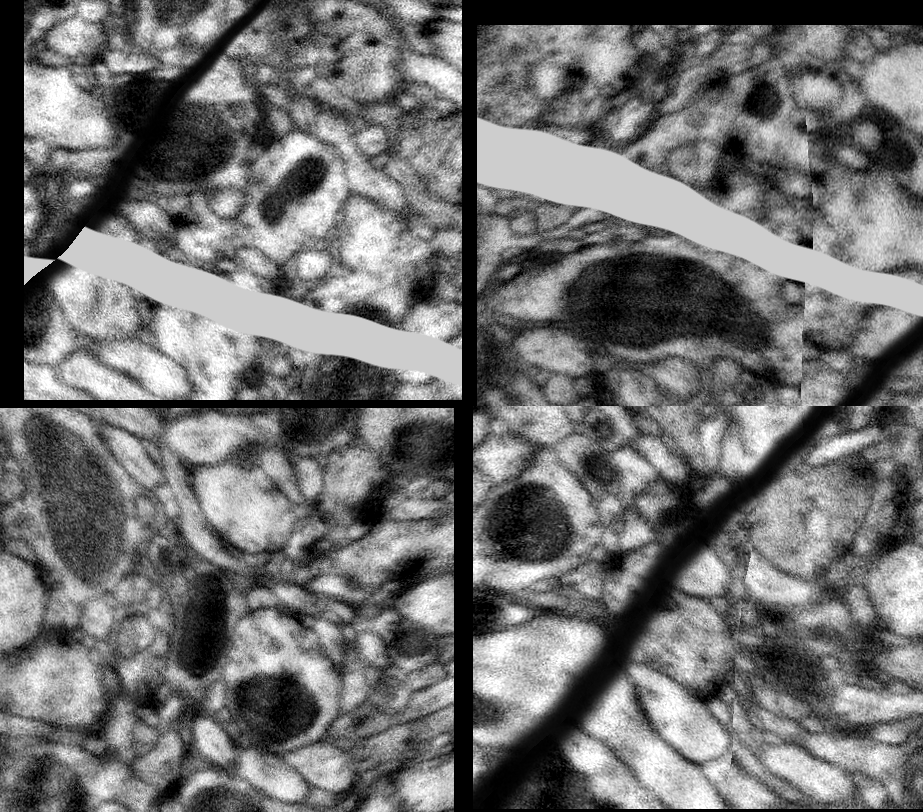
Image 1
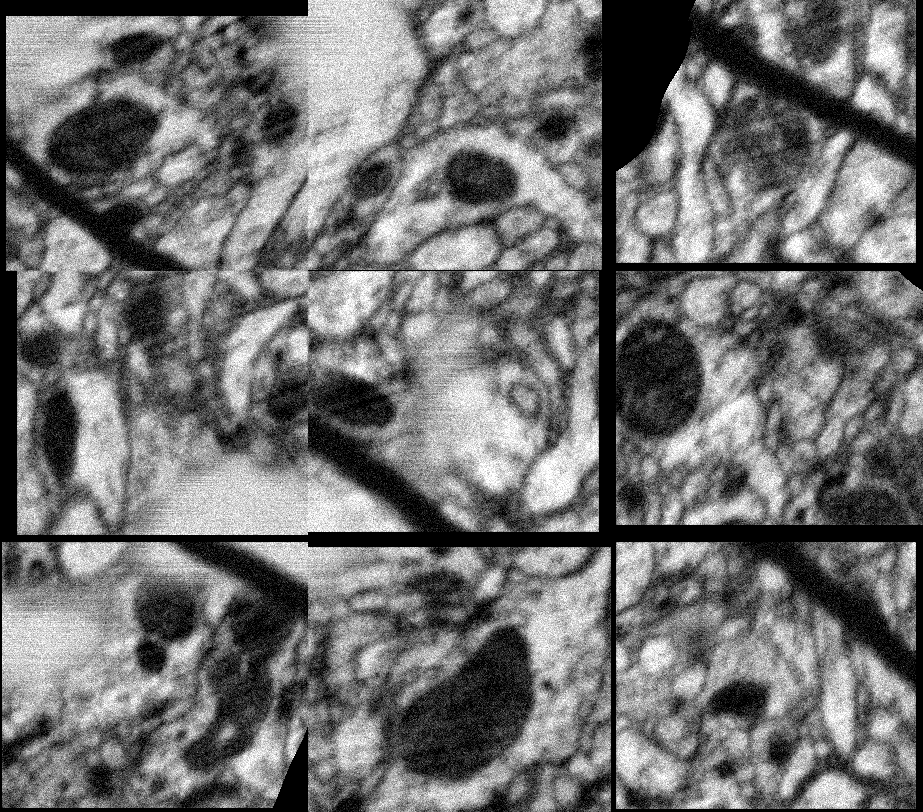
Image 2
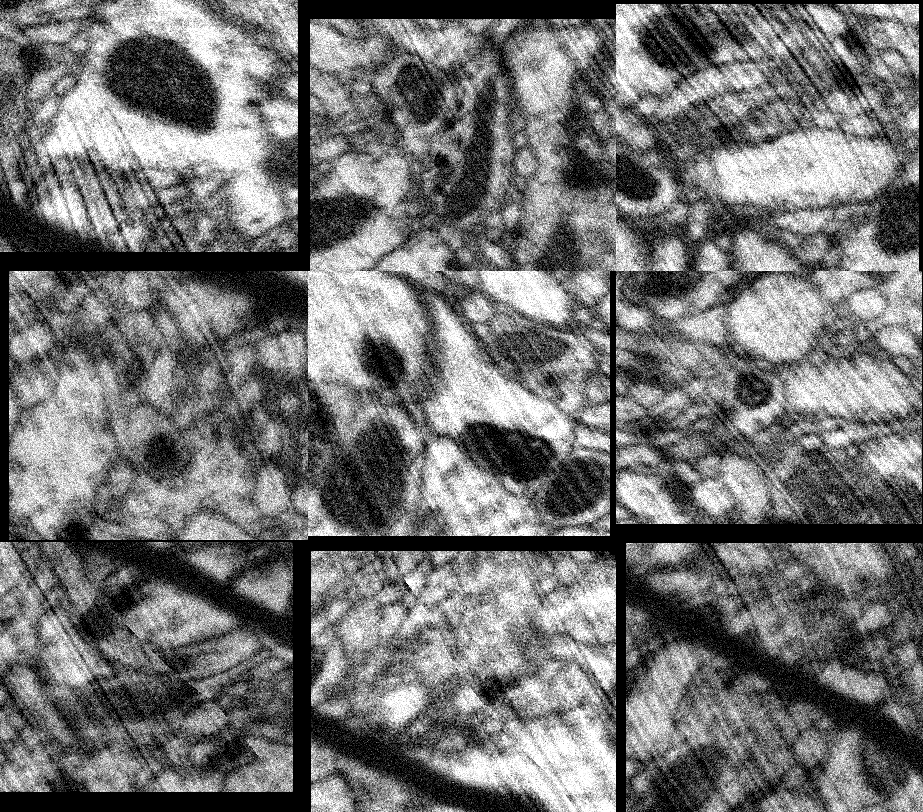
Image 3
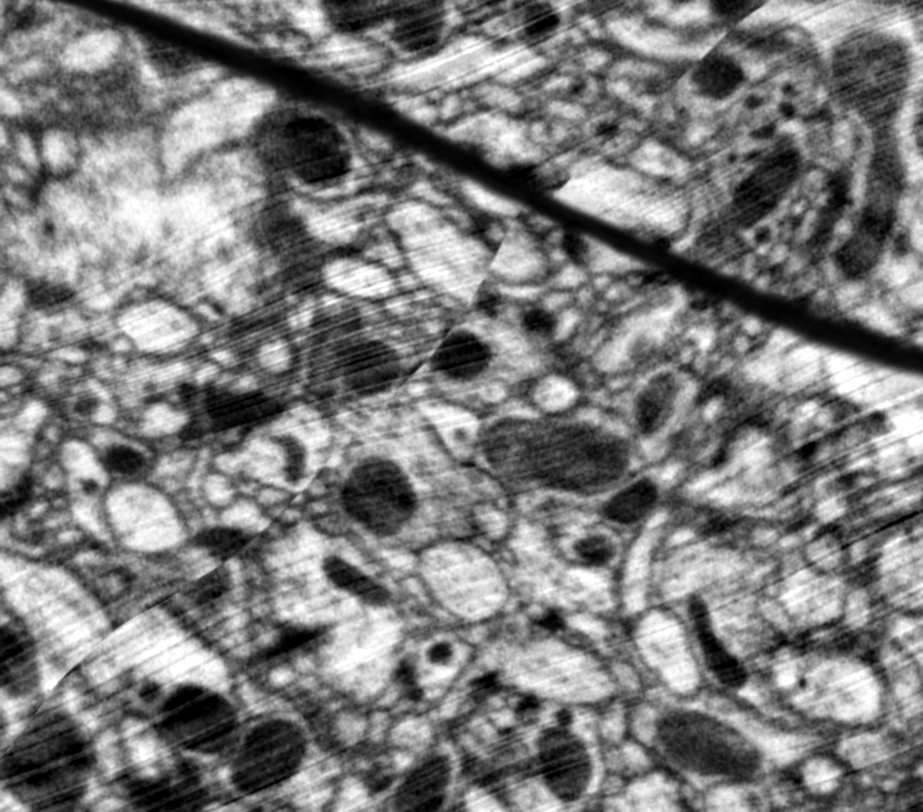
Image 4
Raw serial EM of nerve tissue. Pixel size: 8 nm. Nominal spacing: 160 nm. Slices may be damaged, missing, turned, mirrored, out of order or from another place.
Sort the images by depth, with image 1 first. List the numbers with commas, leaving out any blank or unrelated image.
1, 2, 3, 4

